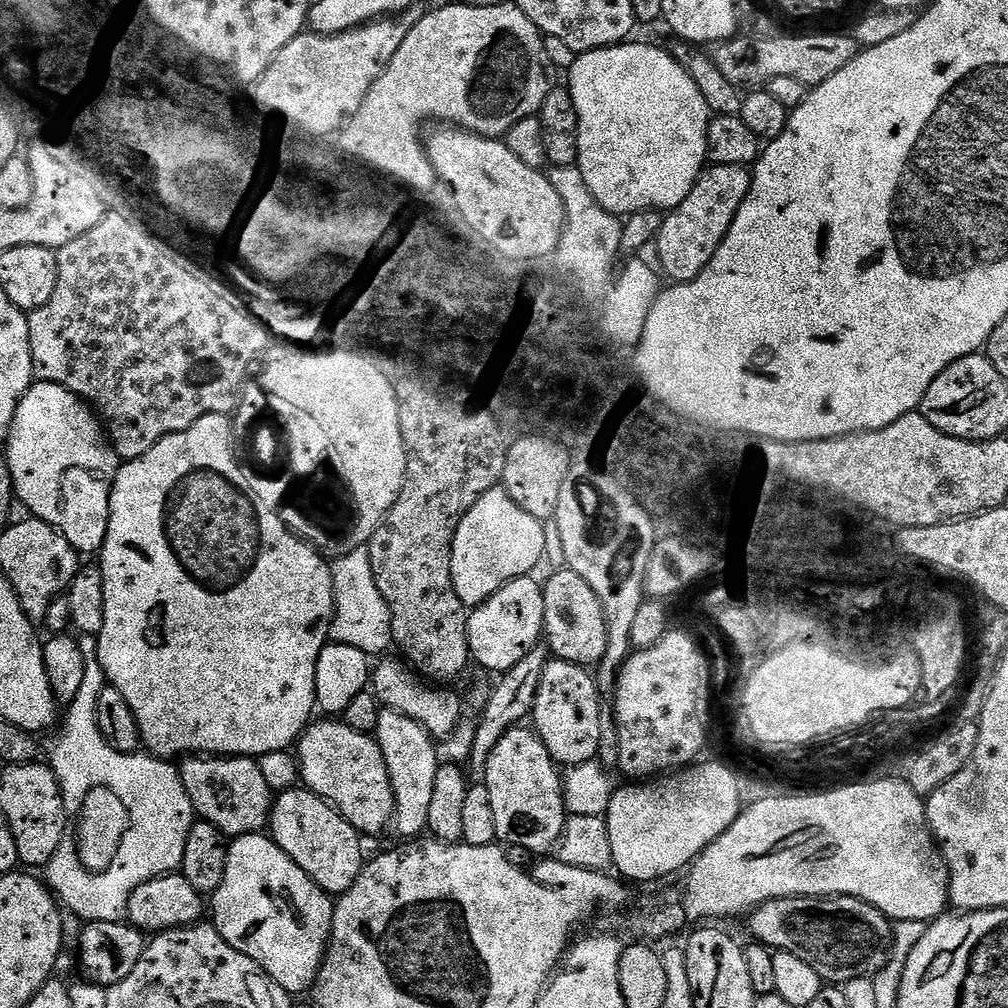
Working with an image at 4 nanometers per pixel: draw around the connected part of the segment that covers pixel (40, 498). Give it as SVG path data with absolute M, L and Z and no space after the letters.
M45 380L33 383L14 414L6 451L15 499L26 502L35 519L59 528L66 542L70 542L70 546L74 546L77 552L99 553L108 533L110 494L122 461L113 450L95 411L79 396L62 386Z

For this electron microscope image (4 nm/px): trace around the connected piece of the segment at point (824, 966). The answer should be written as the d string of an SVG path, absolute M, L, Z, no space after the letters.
M791 896L781 900L771 900L755 909L747 920L753 941L778 952L795 954L813 970L818 970L821 981L832 986L843 986L854 978L874 977L892 957L893 921L880 913L872 904L853 896Z

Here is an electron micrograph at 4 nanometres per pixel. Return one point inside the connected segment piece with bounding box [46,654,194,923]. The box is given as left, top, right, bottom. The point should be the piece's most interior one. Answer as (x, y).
(129, 816)

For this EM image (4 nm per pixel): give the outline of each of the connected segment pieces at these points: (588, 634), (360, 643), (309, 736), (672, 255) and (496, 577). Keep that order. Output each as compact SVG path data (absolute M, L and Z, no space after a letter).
M561 567L561 572L553 574L544 584L544 635L546 648L555 659L574 662L585 666L599 665L602 654L606 654L606 642L608 641L608 631L606 630L606 618L602 610L602 602L590 590L588 583L571 568Z
M367 548L354 550L346 558L331 565L334 594L336 595L336 616L332 619L331 639L337 644L354 646L358 650L375 654L393 647L392 615L384 605L382 594L374 582L374 570L370 566Z
M336 718L313 722L298 741L300 780L303 787L328 801L365 837L376 836L393 823L396 815L394 790L386 770L386 758L369 733L359 732Z
M717 164L705 167L701 172L694 190L686 194L686 202L671 209L662 222L662 230L654 241L654 249L660 255L659 267L664 267L663 275L669 276L669 281L685 284L702 270L714 258L718 246L726 238L742 202L752 185L752 173L742 166L718 166Z
M502 486L491 488L489 492L482 494L482 498L478 498L478 502L474 502L474 506L470 506L452 543L452 581L454 590L465 608L476 608L489 600L499 588L506 586L506 582L537 571L535 568L544 556L544 528L542 521L526 514L526 510L522 510Z

